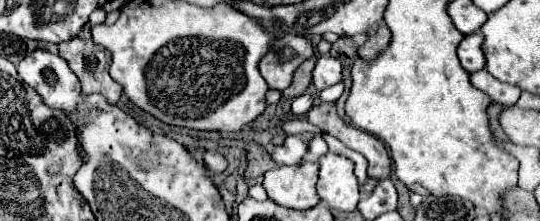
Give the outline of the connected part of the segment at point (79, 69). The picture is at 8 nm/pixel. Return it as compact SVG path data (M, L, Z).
M85 26L77 38L59 44L59 56L69 62L71 70L81 82L83 94L97 92L103 94L109 104L117 104L123 90L109 76L111 54L105 48L99 48L91 42L89 26Z

